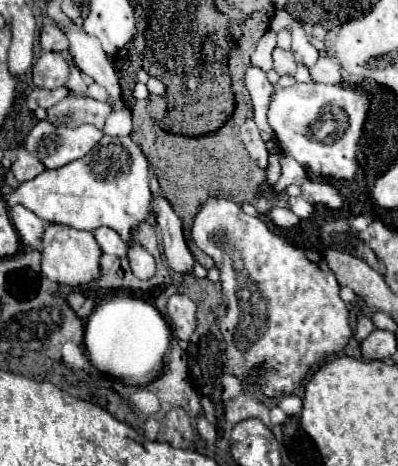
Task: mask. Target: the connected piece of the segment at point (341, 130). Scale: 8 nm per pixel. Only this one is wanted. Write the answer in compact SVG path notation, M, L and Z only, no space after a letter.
M294 83L292 87L278 89L272 95L268 109L268 123L276 133L280 149L294 157L300 165L308 167L312 173L334 179L352 179L358 163L356 163L356 145L362 135L362 127L368 113L368 99L364 93L342 87L342 85L324 85L324 83Z

